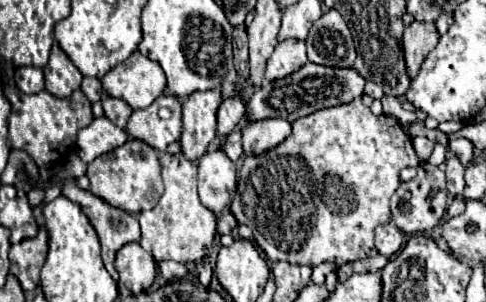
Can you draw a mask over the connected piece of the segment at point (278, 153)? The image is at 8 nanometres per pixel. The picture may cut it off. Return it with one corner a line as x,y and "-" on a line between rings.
361,97
353,99
349,105
339,105
339,107
331,107
331,109
321,109
321,111
315,111
307,117
301,117
293,123
293,133
277,147
269,149
267,153
263,155
249,155
245,157
243,161
243,167
239,171
239,179
237,179
237,195
231,203
231,213
235,215
237,223
239,225
247,225
251,227
253,231
253,237
255,237
255,243
257,247
267,255
267,259
271,261
287,261
291,265
309,265
309,267
315,267
319,263
335,263
335,267
341,267
343,263
349,263
349,261
357,261
357,259
365,259
365,257
371,257
375,253
375,245
373,245
373,231
377,225
383,225
383,223
389,223
391,221
391,211
389,211
389,199
391,195
395,193
395,189
399,187
401,179
399,179
399,171
403,167
409,167
409,165
419,165
419,159
415,155
415,149
413,149
413,143
411,143
411,137
405,135
403,127
399,125
399,121
395,117
389,117
389,115
373,115
369,111
369,107
365,107
361,103

